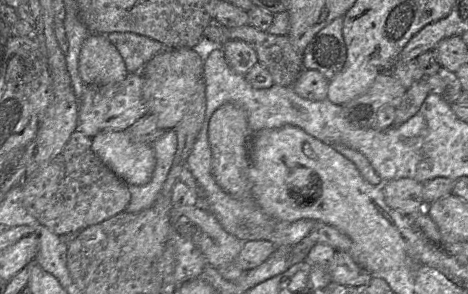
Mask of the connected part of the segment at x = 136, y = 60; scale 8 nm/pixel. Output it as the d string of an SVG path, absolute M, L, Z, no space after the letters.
M111 32L106 36L121 54L128 73L138 73L152 57L170 49L157 40L132 32Z

